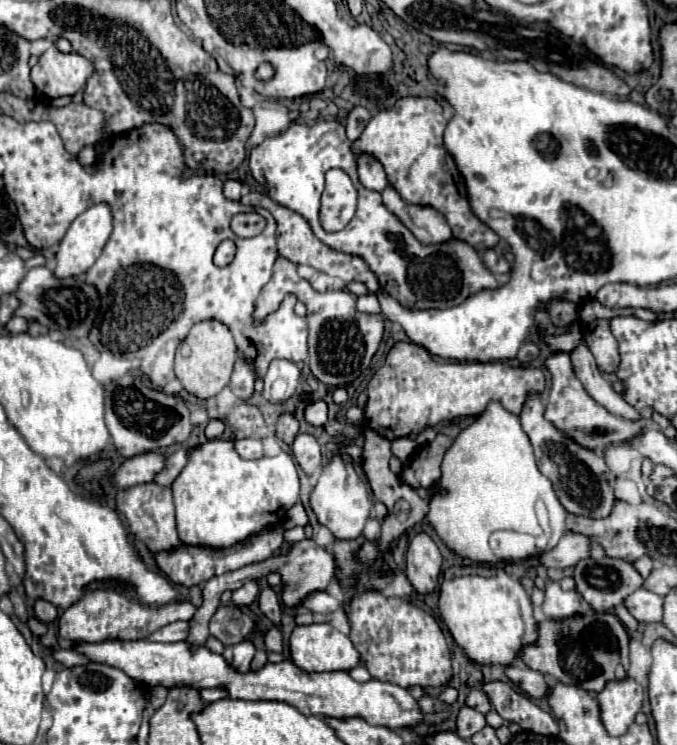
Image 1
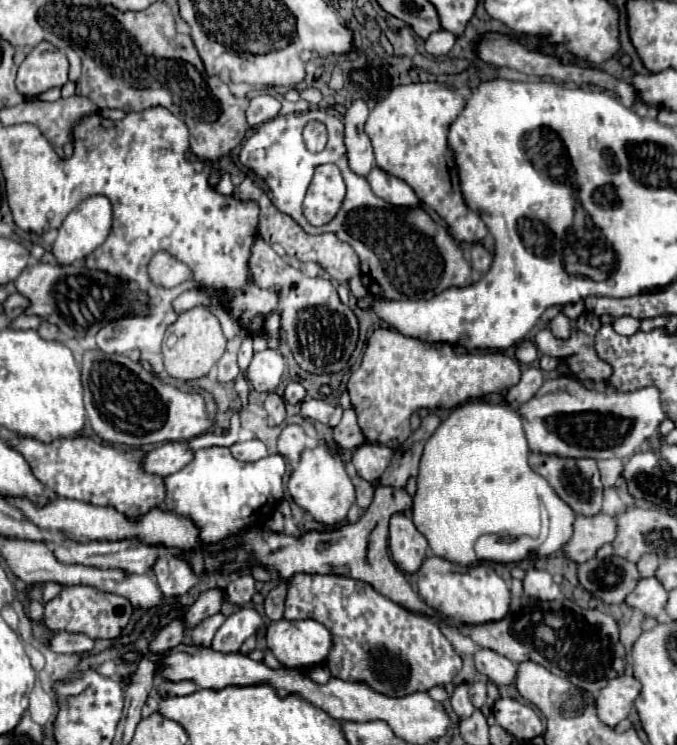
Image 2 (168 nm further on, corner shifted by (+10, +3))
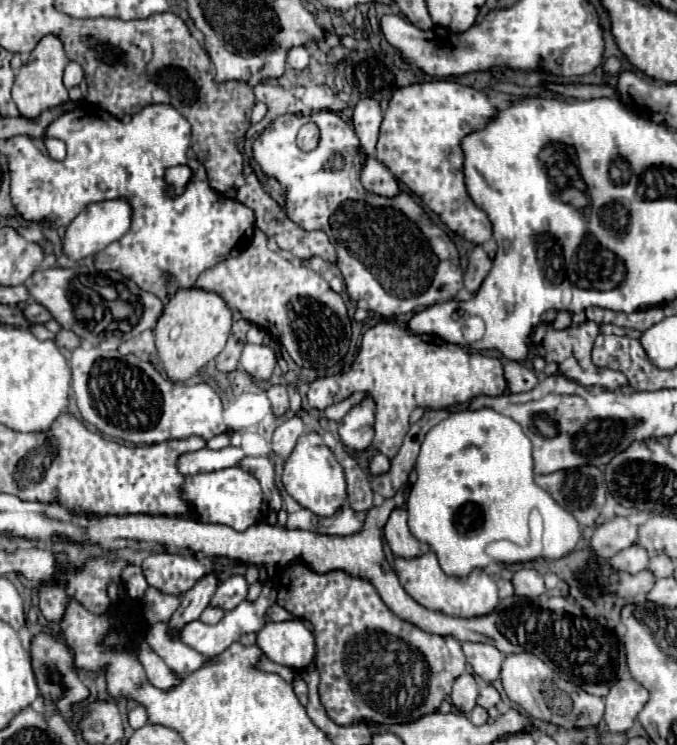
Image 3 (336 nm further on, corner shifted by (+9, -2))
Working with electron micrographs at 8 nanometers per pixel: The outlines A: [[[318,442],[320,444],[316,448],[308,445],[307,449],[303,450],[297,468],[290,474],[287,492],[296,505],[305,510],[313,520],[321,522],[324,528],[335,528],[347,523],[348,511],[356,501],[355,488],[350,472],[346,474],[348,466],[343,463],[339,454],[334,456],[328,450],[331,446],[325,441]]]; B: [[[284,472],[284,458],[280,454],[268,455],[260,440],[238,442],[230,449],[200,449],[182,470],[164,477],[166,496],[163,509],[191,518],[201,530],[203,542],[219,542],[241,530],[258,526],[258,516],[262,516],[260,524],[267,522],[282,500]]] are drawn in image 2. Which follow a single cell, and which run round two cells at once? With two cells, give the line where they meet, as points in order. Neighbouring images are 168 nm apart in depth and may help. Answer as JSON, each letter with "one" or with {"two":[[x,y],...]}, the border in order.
{"A":"one","B":{"two":[[230,449],[229,451],[241,461],[253,461],[268,455]]}}

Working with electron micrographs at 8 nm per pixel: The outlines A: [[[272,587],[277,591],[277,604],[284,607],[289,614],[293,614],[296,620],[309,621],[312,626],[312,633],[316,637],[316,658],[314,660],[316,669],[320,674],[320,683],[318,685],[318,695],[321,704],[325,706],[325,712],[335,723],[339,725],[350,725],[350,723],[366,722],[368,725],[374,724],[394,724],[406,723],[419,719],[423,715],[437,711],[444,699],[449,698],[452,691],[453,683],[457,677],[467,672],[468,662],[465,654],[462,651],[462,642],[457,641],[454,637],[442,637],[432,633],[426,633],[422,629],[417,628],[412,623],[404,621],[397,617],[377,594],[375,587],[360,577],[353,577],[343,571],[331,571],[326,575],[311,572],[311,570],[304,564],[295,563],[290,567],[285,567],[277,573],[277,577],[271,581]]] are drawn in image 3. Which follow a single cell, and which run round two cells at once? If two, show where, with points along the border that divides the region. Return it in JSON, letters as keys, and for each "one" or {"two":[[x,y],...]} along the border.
{"A":"one"}

